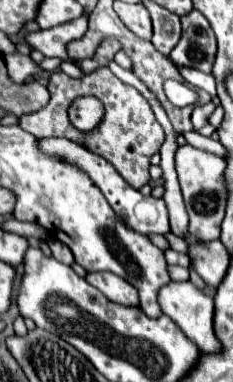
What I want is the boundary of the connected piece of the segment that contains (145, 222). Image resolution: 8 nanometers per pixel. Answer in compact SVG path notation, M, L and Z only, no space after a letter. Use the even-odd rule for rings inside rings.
M44 138L44 140L38 140L40 148L46 152L46 154L54 154L62 160L68 160L72 162L74 166L78 166L80 170L84 170L92 182L96 182L96 186L102 190L102 194L106 196L108 204L112 206L112 210L132 228L132 230L138 230L140 234L166 234L170 230L170 224L168 224L168 212L166 212L166 206L164 206L164 200L162 198L154 198L154 196L142 196L138 190L134 190L132 186L128 186L128 182L116 172L116 168L106 162L102 156L98 154L92 154L88 148L76 144L76 142L70 142L66 138Z

